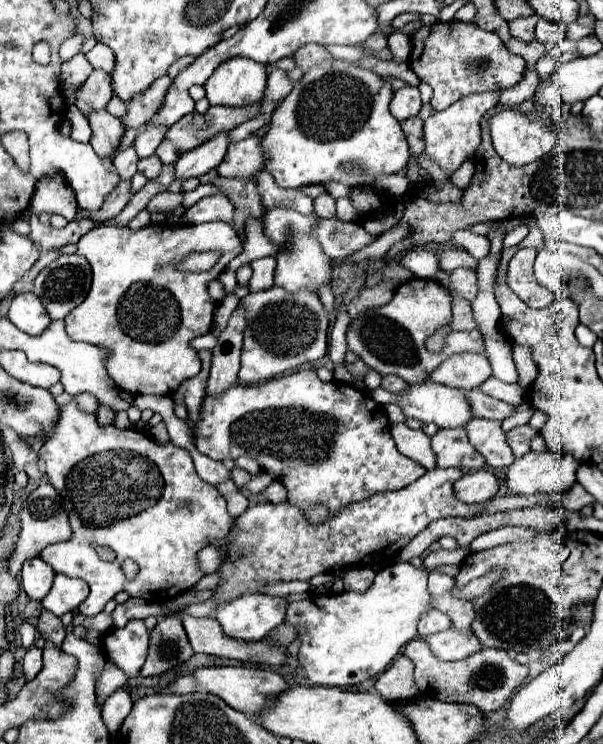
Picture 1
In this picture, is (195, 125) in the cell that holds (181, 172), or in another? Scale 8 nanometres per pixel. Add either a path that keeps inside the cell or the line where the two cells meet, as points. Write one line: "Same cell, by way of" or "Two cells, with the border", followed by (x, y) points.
Two cells, with the border (175, 163), (188, 150), (196, 149), (196, 146), (201, 146), (204, 142), (217, 137), (223, 131), (230, 131)

